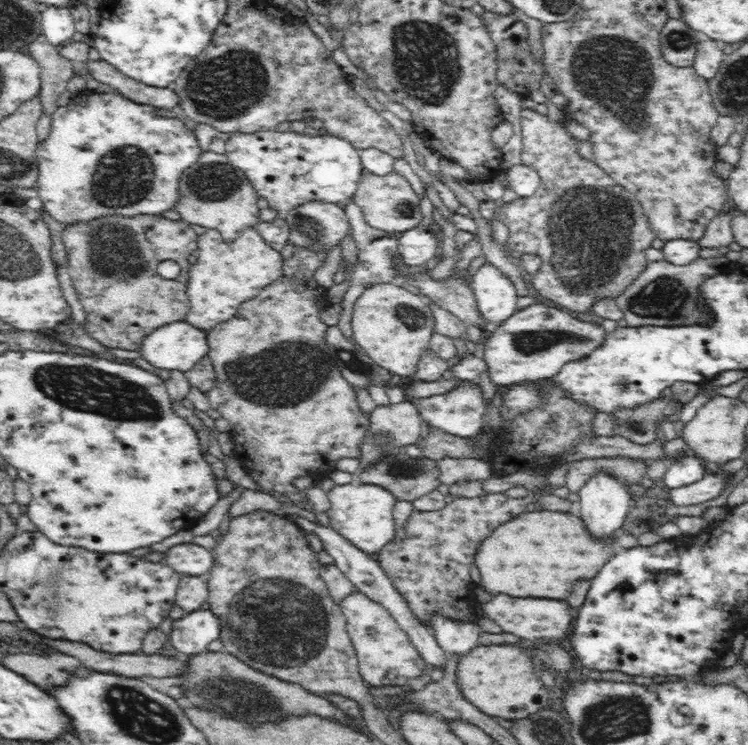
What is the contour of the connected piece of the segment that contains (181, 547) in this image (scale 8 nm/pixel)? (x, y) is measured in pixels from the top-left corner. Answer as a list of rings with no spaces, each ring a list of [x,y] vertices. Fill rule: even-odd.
[[[177,544],[166,552],[165,560],[182,575],[200,576],[213,569],[214,557],[210,549],[197,544]]]

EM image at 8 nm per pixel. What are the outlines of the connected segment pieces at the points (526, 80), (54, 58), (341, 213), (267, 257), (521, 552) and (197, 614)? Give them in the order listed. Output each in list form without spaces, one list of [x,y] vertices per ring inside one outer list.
[[[487,11],[484,15],[488,34],[496,47],[497,56],[497,80],[502,85],[522,97],[530,97],[534,91],[540,90],[542,74],[546,72],[544,65],[536,63],[532,59],[530,45],[528,45],[527,27],[515,19],[514,15],[500,15]]]
[[[43,34],[28,45],[28,55],[41,67],[42,90],[38,97],[41,99],[43,112],[50,115],[59,107],[56,100],[66,92],[70,78],[76,75],[74,66],[77,64],[64,58],[57,47]]]
[[[318,199],[293,207],[283,217],[289,226],[289,240],[295,247],[324,244],[332,246],[340,242],[340,239],[345,235],[348,235],[351,228],[345,210],[340,204],[320,202]]]
[[[253,227],[243,230],[232,242],[224,240],[219,230],[206,229],[199,236],[197,254],[192,259],[188,285],[192,308],[185,322],[194,327],[210,330],[224,322],[231,321],[238,306],[282,277],[284,258],[280,251],[268,244],[259,231]]]
[[[528,509],[519,514],[512,522],[496,528],[496,534],[480,546],[480,554],[476,554],[476,566],[480,568],[482,588],[490,594],[512,594],[512,598],[552,598],[564,600],[574,586],[574,580],[590,580],[612,556],[612,540],[594,540],[580,518],[569,512],[552,512]]]
[[[198,609],[172,621],[169,641],[177,651],[188,655],[203,653],[220,636],[222,623],[212,610]]]

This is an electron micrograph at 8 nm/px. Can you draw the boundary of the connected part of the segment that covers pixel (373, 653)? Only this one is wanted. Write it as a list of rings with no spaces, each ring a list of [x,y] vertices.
[[[356,591],[344,598],[340,605],[347,633],[355,648],[359,673],[368,685],[407,686],[410,678],[426,673],[425,660],[411,643],[410,636],[399,628],[399,623],[380,603]]]

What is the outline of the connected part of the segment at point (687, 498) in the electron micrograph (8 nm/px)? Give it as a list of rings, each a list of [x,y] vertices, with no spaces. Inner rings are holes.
[[[712,473],[702,477],[702,480],[693,482],[692,484],[669,489],[665,491],[667,498],[672,500],[676,506],[694,506],[694,504],[702,504],[719,496],[724,486],[726,486],[726,478],[732,474]]]

